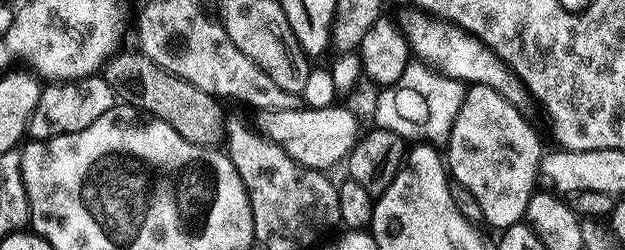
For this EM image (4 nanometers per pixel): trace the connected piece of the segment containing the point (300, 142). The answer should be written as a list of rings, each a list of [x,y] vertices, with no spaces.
[[[302,106],[299,112],[274,112],[266,120],[265,131],[303,168],[331,170],[338,163],[342,164],[360,141],[360,122],[350,112],[349,107],[338,107]]]

